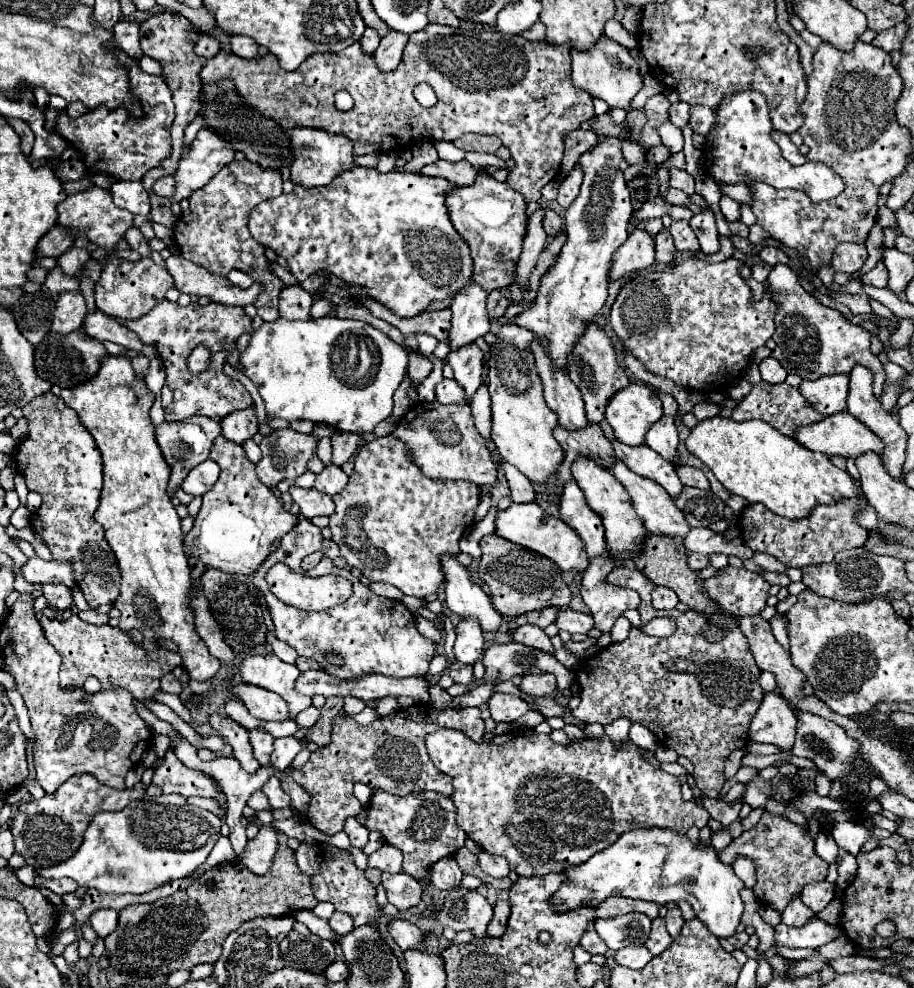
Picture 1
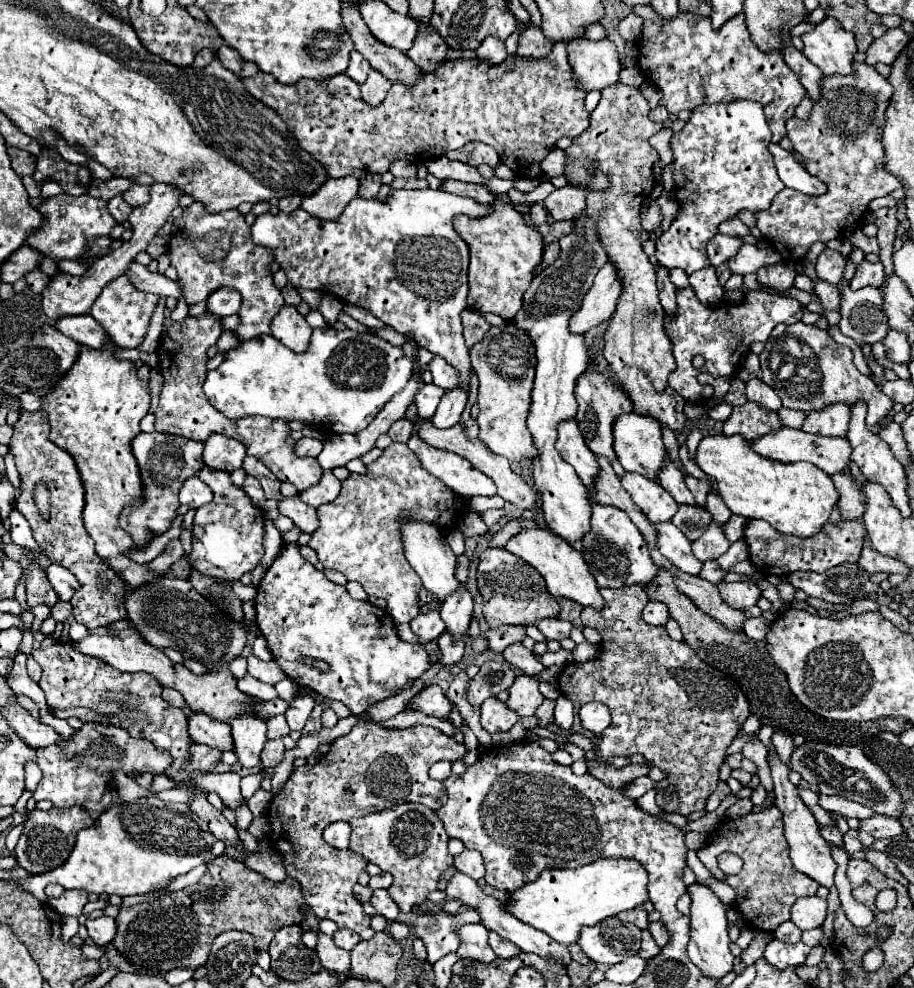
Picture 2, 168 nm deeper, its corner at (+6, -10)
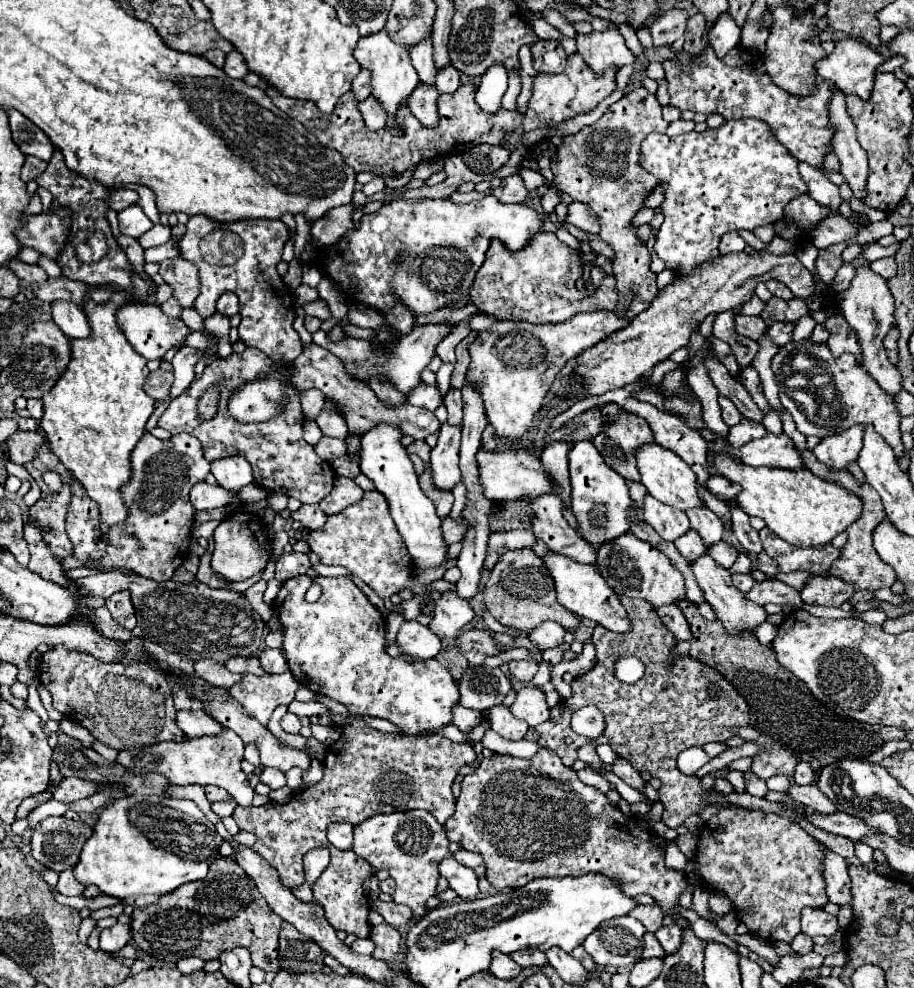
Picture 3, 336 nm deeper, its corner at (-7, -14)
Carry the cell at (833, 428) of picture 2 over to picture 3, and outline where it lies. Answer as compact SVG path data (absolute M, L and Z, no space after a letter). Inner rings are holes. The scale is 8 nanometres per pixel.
M852 426L842 434L824 438L812 452L820 462L824 462L830 468L846 468L858 458L858 452L862 448L862 434L864 426Z

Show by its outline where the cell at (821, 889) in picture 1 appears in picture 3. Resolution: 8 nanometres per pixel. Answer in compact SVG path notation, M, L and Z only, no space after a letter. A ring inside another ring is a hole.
M804 908L802 910L802 932L808 936L834 936L838 930L836 916L828 914L822 908Z

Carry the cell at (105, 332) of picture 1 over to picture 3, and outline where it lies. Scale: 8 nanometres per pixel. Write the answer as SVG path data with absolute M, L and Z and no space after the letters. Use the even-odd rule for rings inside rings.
M54 302L52 318L68 338L88 338L92 332L84 310L74 302Z

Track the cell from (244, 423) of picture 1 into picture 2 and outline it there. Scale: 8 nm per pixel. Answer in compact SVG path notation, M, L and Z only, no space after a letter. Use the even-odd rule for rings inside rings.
M211 434L211 438L205 442L203 464L211 470L233 472L233 470L241 468L245 456L247 456L247 452L241 446L241 442L225 438L223 434Z

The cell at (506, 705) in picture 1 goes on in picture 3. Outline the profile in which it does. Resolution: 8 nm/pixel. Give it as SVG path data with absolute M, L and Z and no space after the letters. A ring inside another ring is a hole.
M498 704L488 712L488 722L490 722L490 728L506 740L522 740L528 732L526 722L514 718L510 708L506 708L504 704Z

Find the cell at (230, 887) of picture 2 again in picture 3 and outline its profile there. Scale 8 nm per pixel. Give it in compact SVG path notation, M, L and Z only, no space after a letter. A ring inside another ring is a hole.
M218 858L210 864L204 880L190 882L170 894L164 894L156 904L134 908L132 940L152 958L176 964L180 958L198 956L216 960L224 950L246 946L252 950L254 966L270 972L278 970L278 934L286 920L278 918L262 898L252 878L234 862L234 858Z

